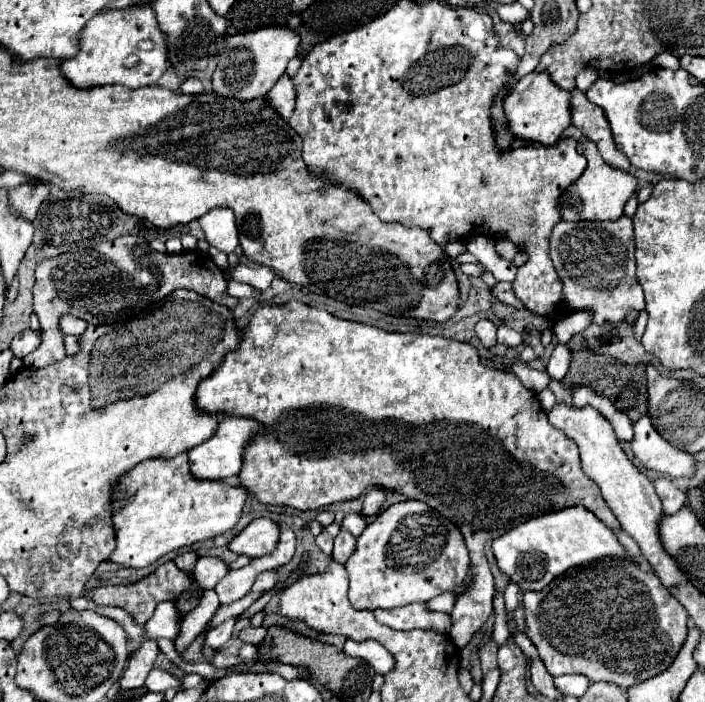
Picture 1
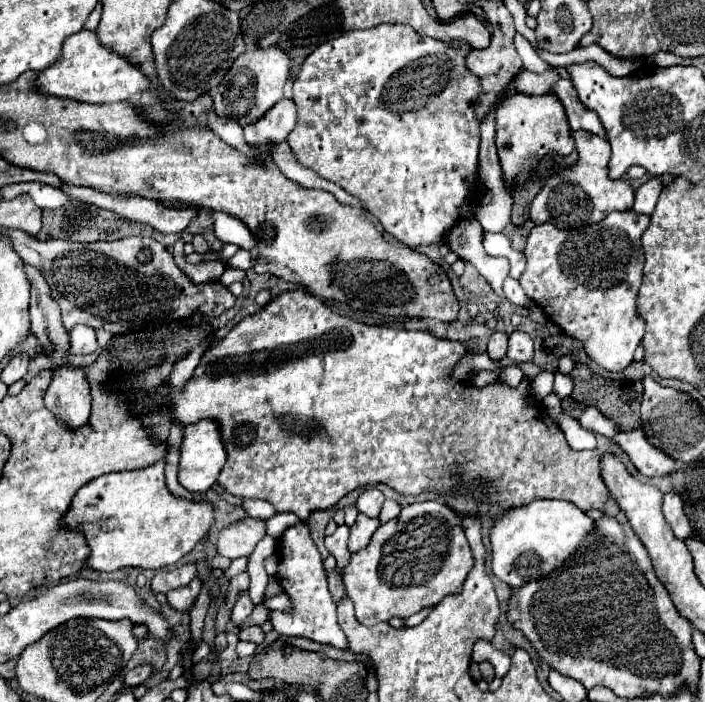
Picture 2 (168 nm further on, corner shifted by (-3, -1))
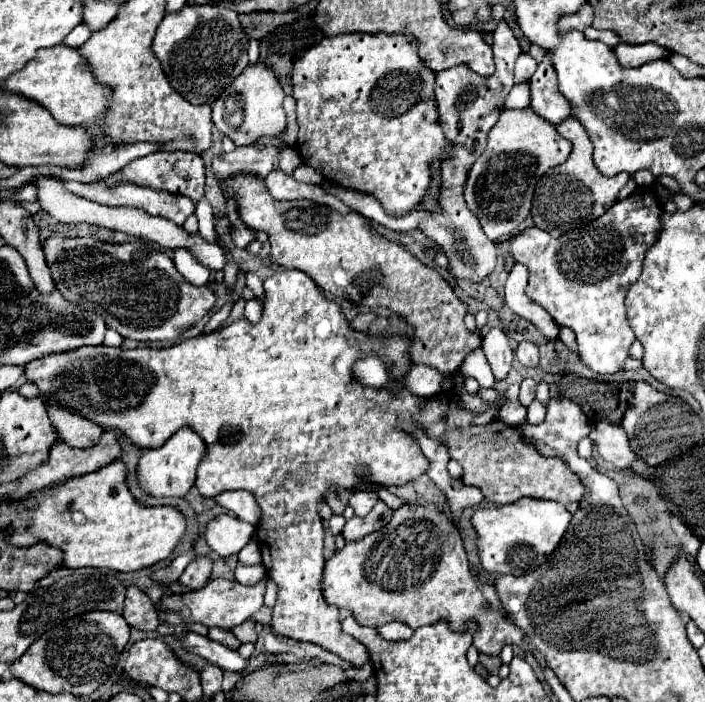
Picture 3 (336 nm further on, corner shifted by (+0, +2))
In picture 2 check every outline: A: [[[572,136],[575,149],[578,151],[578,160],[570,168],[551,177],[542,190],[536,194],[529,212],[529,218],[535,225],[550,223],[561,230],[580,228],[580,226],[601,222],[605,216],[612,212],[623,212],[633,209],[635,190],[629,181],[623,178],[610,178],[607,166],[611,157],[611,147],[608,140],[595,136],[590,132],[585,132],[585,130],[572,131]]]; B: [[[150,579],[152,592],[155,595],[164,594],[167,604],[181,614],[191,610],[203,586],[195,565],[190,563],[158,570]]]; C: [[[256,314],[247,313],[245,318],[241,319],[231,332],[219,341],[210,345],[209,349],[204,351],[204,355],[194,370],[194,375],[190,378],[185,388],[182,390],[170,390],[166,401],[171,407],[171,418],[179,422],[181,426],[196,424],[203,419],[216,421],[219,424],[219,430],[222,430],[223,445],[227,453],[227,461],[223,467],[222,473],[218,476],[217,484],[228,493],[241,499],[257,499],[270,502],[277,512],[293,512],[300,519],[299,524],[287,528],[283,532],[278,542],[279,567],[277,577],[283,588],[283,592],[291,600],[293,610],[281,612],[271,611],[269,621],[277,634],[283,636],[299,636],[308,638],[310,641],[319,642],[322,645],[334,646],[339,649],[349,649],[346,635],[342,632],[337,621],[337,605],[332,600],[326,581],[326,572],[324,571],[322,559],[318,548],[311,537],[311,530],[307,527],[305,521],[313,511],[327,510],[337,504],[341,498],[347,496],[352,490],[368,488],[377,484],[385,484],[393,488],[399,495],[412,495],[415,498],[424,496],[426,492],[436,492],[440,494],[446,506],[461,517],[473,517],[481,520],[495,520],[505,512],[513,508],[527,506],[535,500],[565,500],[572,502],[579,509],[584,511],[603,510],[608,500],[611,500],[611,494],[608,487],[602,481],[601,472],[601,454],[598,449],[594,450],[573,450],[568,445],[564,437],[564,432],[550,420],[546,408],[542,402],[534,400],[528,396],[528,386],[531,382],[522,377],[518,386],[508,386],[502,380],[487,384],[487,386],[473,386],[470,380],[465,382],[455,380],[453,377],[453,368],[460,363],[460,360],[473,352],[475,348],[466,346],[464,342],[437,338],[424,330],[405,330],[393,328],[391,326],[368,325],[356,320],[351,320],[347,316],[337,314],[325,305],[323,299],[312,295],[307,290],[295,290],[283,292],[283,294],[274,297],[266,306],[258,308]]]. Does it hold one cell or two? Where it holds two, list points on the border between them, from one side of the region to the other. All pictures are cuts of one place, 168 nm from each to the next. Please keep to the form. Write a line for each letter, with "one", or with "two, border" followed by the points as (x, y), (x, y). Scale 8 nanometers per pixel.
A: one
B: two, border (196, 574), (185, 585), (176, 587), (165, 595)
C: one

